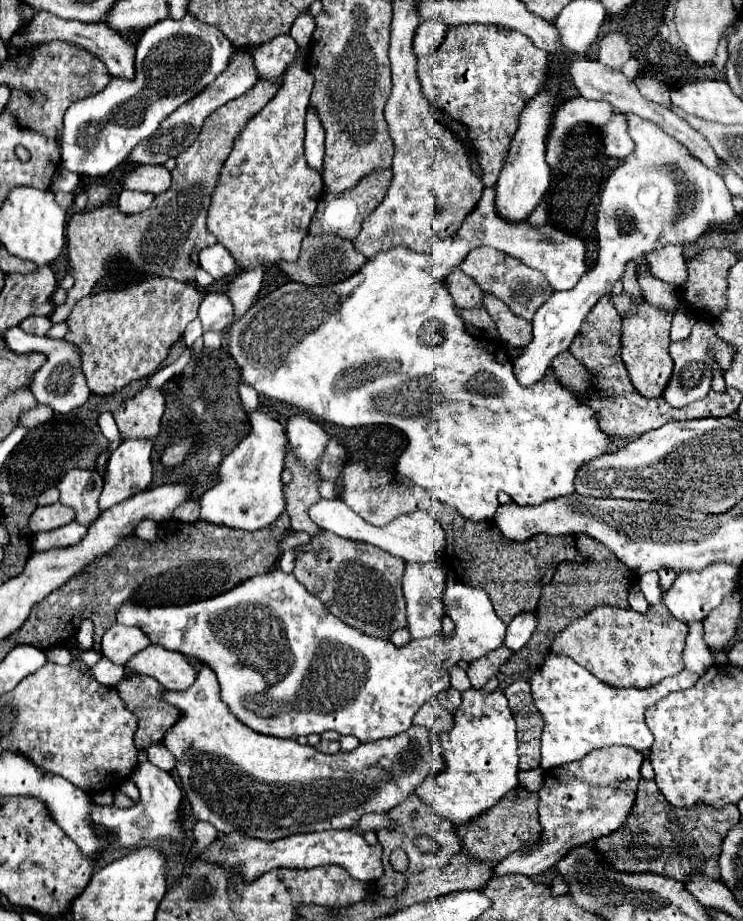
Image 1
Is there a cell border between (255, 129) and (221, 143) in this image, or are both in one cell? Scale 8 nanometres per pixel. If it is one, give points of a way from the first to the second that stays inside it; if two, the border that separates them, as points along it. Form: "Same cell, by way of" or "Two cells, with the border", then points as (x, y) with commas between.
Two cells, with the border (206, 221), (212, 193), (216, 188), (222, 165), (224, 165), (230, 151), (232, 151), (236, 137), (246, 126), (246, 123), (274, 98), (279, 86)

